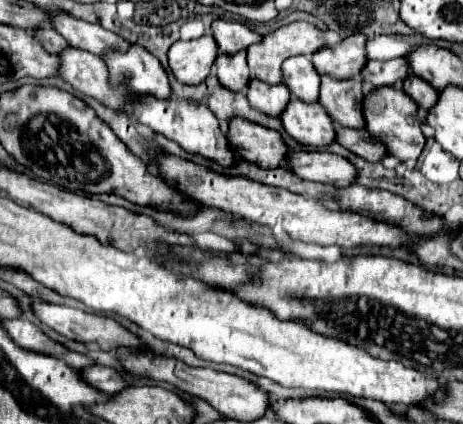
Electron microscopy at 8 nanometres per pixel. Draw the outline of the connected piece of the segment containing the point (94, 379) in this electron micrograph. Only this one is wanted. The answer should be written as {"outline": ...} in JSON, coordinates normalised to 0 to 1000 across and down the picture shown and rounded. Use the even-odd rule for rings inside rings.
{"outline":[[[194,861],[194,866],[173,870],[173,884],[194,913],[212,917],[225,932],[246,932],[246,927],[255,927],[272,913],[263,884],[251,870],[238,870],[238,866]]]}

